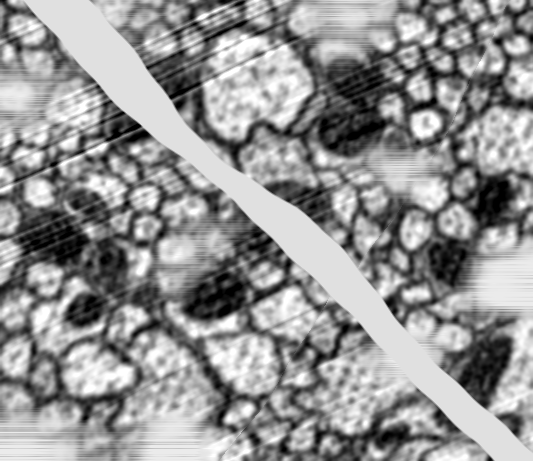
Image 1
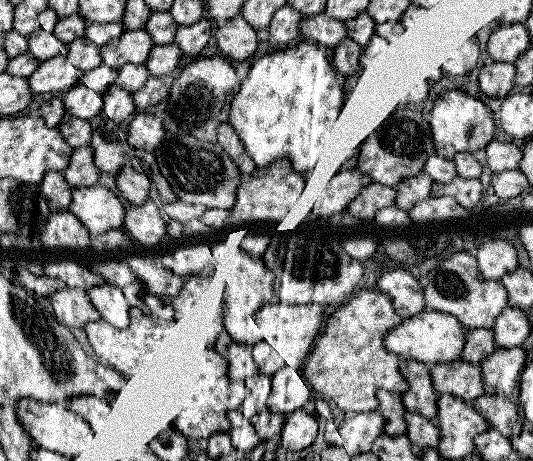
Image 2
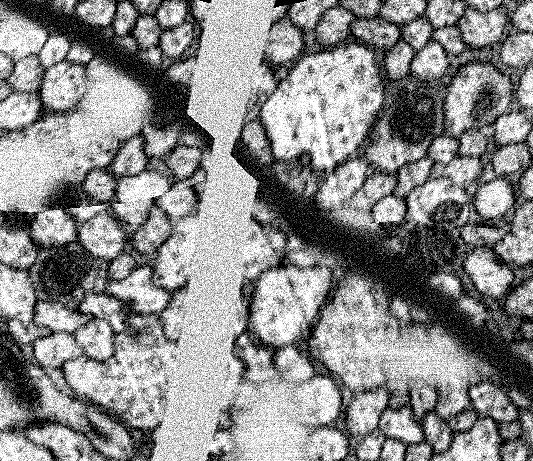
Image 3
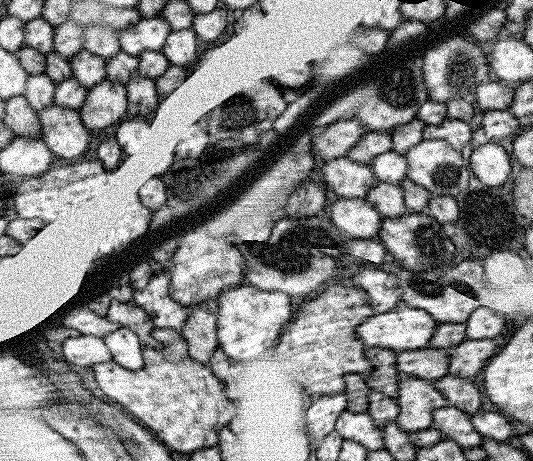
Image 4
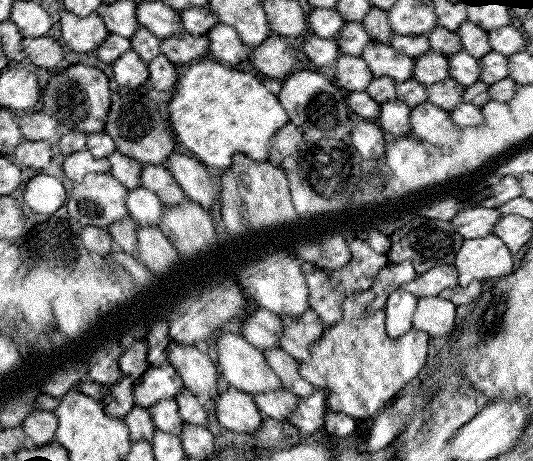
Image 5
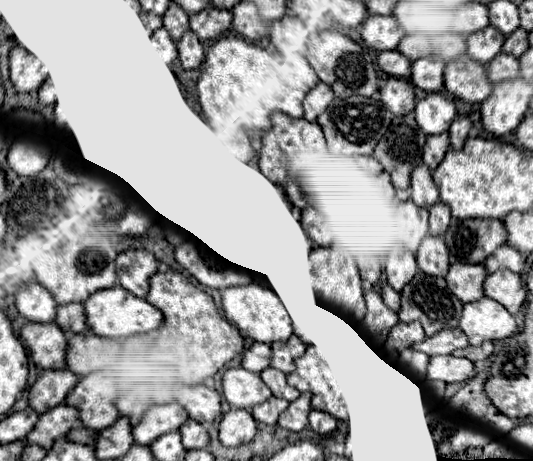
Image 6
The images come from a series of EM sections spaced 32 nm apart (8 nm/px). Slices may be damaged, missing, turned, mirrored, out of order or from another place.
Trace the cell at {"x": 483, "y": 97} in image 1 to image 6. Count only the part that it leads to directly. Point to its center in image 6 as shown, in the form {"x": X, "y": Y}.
{"x": 459, "y": 130}

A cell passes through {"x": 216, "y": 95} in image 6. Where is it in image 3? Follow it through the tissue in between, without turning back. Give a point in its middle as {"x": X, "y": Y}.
{"x": 331, "y": 101}

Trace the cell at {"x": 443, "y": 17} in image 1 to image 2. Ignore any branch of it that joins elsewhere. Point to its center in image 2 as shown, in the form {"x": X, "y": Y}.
{"x": 101, "y": 33}

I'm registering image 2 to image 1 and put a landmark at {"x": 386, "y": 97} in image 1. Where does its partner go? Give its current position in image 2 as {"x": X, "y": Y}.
{"x": 150, "y": 121}

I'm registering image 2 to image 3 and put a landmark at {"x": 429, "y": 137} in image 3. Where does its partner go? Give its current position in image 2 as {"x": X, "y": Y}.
{"x": 424, "y": 156}

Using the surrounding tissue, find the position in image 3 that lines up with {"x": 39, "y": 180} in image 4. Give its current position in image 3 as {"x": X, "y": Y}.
{"x": 23, "y": 134}

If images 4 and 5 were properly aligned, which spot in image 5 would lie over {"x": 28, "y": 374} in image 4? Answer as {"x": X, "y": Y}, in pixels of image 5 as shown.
{"x": 487, "y": 354}

